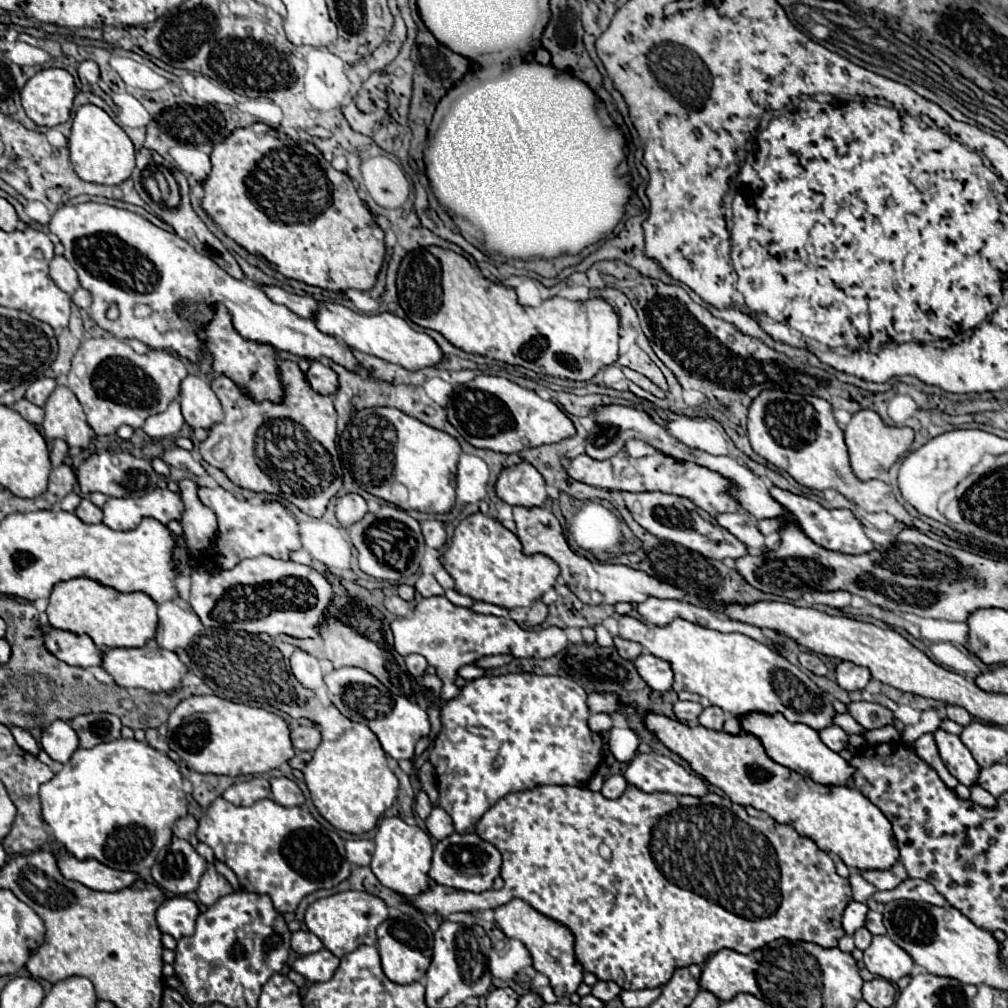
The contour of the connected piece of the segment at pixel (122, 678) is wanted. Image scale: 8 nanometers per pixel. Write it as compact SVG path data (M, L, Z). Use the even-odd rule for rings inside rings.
M139 647L139 649L105 649L103 669L115 679L121 687L139 687L151 693L167 693L175 691L181 685L183 675L187 673L185 663L179 661L177 653L161 649L161 647Z

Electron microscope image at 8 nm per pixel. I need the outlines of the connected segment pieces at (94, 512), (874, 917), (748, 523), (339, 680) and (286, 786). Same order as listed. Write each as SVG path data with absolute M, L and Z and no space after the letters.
M87 497L81 499L79 507L75 509L75 515L85 523L101 523L103 521L103 511L97 505L93 505Z
M877 911L867 913L867 925L865 927L871 931L871 935L885 935L887 933L885 927L883 927L883 919Z
M721 513L717 515L717 521L721 527L725 527L729 533L733 533L741 543L745 543L749 549L761 549L765 537L759 533L757 525L743 513Z
M341 667L341 669L335 669L335 671L325 675L325 685L329 689L331 703L345 717L349 717L353 721L361 721L361 717L363 719L365 717L377 717L377 719L365 719L365 721L367 721L369 729L379 737L385 753L397 761L411 759L415 743L421 737L429 735L429 731L431 731L431 723L429 723L425 709L407 701L405 697L391 695L389 689L377 677L373 677L367 671L361 671L357 667Z
M287 777L271 779L271 789L273 789L273 797L279 805L291 807L291 805L303 805L303 801L305 801L305 797L303 797L301 789L297 787L297 783L287 779Z

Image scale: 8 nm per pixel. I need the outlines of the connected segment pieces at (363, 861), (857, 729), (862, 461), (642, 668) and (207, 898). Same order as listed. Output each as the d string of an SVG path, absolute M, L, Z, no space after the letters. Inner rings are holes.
M351 839L345 843L345 851L347 851L347 859L353 865L369 865L369 859L373 853L373 841Z
M837 715L835 723L837 723L847 735L865 735L865 729L863 729L851 715Z
M863 409L857 411L851 423L845 427L845 445L851 459L851 469L861 481L877 479L881 471L887 471L901 455L909 451L913 443L913 429L911 427L887 427L875 411Z
M643 653L637 657L635 667L651 689L669 691L673 687L673 671L665 659L659 659L651 653Z
M209 867L205 873L203 873L203 877L201 877L201 881L199 881L199 889L197 889L197 897L199 897L199 901L203 903L203 905L213 905L219 897L223 897L223 895L229 895L233 889L231 889L231 885L227 883L227 879L225 877L221 877L217 871L215 871L215 867Z

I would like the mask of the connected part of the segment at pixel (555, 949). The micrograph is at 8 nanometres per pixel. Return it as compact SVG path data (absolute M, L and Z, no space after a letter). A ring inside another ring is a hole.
M513 899L513 901L497 907L495 919L507 937L519 939L529 949L529 953L533 957L533 967L539 973L549 977L551 987L557 997L571 997L577 991L577 987L583 983L583 967L575 957L575 937L565 925L535 911L531 905L527 905L521 899Z

